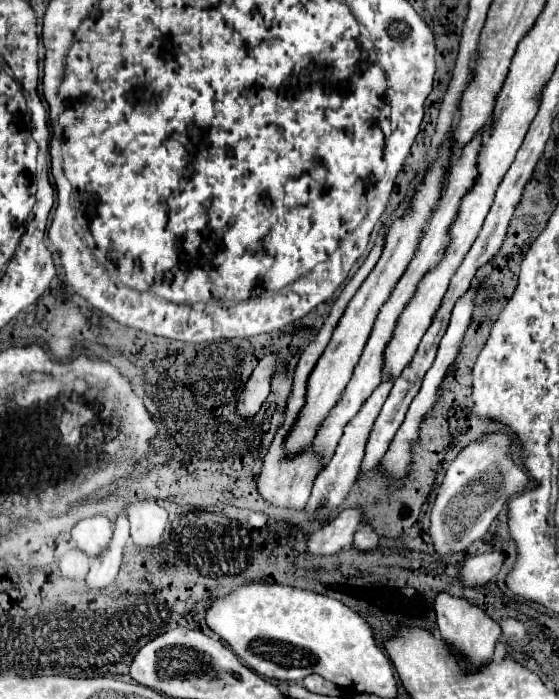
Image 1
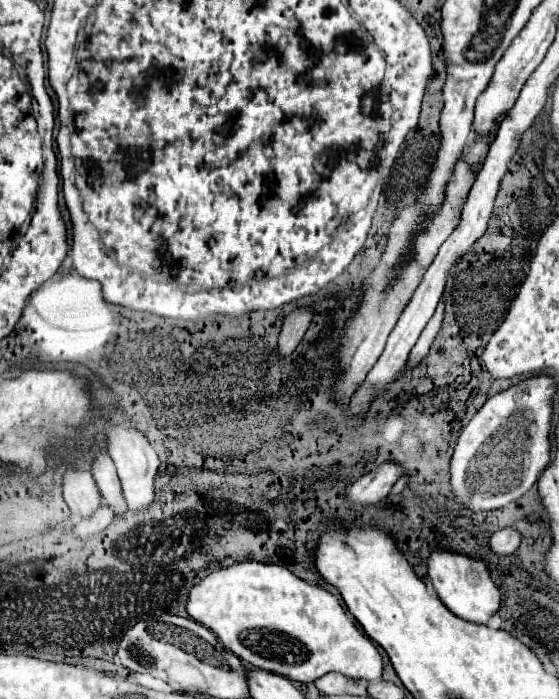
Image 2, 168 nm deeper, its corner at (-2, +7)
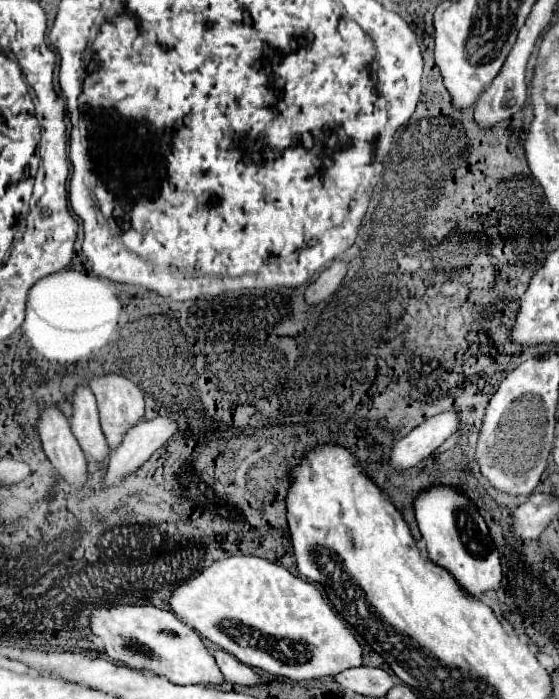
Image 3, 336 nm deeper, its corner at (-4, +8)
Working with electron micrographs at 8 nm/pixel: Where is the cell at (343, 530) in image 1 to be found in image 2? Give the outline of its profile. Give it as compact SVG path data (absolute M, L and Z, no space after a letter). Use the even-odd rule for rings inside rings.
M386 461L382 465L378 465L378 469L372 469L370 473L362 475L352 487L350 487L350 493L348 493L348 499L350 501L356 501L356 503L362 503L362 505L370 505L370 503L376 503L380 499L384 499L392 485L404 475L404 469L394 463L394 461Z

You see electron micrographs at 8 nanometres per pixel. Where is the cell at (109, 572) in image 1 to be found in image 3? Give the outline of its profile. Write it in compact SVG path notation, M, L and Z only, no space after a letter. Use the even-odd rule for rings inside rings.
M78 386L72 404L74 404L74 416L70 420L70 426L82 452L98 466L108 464L110 448L100 430L98 408L92 390L88 386Z

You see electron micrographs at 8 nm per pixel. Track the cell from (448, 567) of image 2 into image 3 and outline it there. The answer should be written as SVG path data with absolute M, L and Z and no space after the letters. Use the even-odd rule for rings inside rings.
M436 486L422 492L416 498L414 508L418 528L422 538L426 540L430 560L448 570L468 596L478 598L480 594L500 588L502 566L498 550L488 534L484 518L478 514L476 506L464 494L456 492L454 488Z

